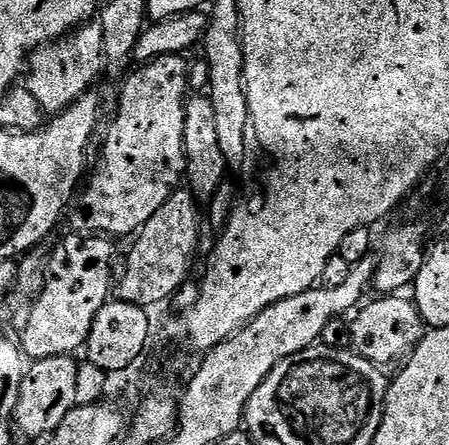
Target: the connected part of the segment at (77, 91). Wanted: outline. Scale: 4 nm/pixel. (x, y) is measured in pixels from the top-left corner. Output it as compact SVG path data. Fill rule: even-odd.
M87 21L65 37L39 47L29 56L24 86L32 93L32 97L36 97L36 101L40 101L43 111L61 113L95 86L94 82L102 75L102 63L106 62L101 22Z

